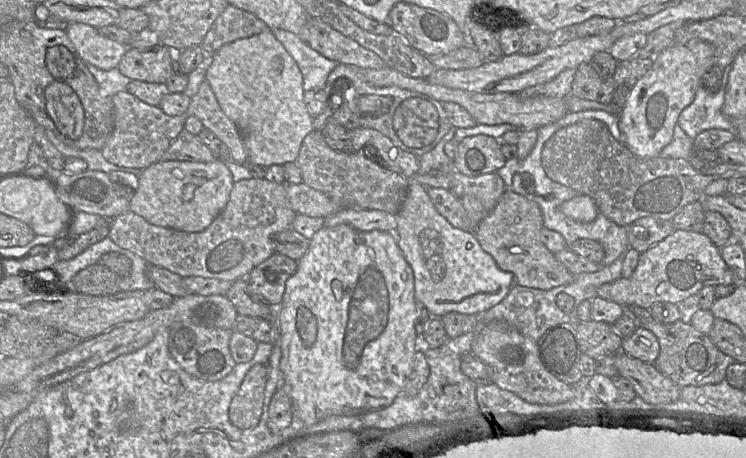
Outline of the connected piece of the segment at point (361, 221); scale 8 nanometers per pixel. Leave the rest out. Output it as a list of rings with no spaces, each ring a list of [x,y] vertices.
[[[341,209],[325,218],[323,227],[347,224],[360,231],[381,230],[392,235],[397,229],[396,215],[380,210]]]

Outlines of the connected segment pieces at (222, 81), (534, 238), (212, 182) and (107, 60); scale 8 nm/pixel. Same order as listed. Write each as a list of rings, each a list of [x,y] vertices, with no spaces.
[[[271,30],[236,40],[217,50],[206,79],[222,111],[238,128],[247,149],[248,163],[269,167],[296,161],[303,139],[314,130],[313,118],[304,101],[301,71]]]
[[[506,189],[494,209],[479,222],[475,237],[502,270],[513,273],[515,283],[548,290],[571,283],[575,275],[543,244],[540,236],[543,228],[543,217],[538,204],[524,195]]]
[[[159,161],[142,171],[138,189],[130,199],[130,211],[150,224],[186,232],[202,232],[229,201],[233,176],[225,161]]]
[[[69,23],[66,32],[83,61],[104,71],[118,67],[128,50],[128,46],[103,36],[88,24]]]

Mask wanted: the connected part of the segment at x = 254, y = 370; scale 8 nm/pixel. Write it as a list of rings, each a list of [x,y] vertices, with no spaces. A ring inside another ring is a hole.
[[[256,364],[248,371],[229,407],[232,424],[244,429],[257,424],[262,414],[268,374],[268,364]]]

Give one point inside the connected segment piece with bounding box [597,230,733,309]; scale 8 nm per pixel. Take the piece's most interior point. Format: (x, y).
(677, 267)

